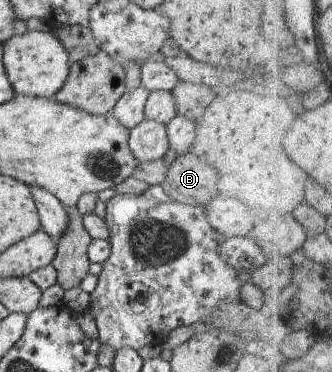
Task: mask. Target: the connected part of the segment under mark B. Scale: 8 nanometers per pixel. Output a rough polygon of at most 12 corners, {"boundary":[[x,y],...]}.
{"boundary":[[191,153],[178,156],[161,184],[174,201],[206,206],[215,173]]}

